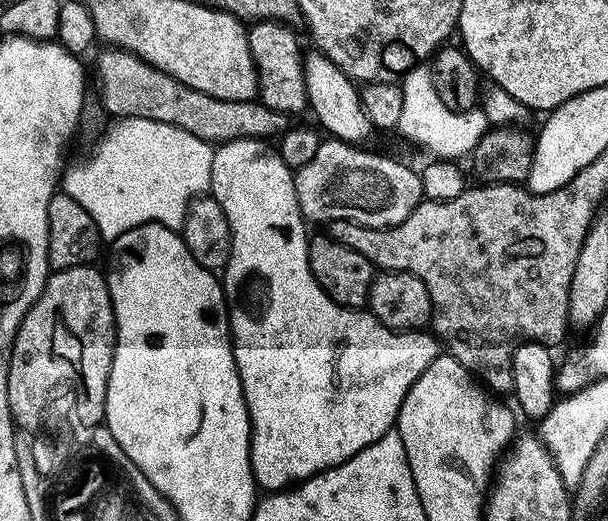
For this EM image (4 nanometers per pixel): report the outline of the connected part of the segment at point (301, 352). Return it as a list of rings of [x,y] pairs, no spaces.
[[[238,138],[221,144],[212,155],[210,193],[220,204],[222,211],[226,211],[226,219],[230,223],[232,232],[232,250],[228,267],[222,273],[222,284],[228,298],[228,324],[232,331],[232,350],[236,360],[236,369],[240,373],[248,418],[252,424],[252,474],[261,490],[283,491],[299,482],[307,481],[316,473],[346,463],[346,459],[358,455],[358,451],[370,447],[370,443],[382,439],[382,435],[393,432],[396,416],[400,413],[400,408],[410,387],[416,382],[418,375],[422,375],[430,367],[430,363],[434,363],[436,358],[441,356],[442,346],[431,332],[388,329],[371,311],[342,307],[338,303],[334,303],[334,299],[330,299],[330,295],[326,295],[326,291],[322,291],[318,279],[314,279],[314,275],[310,271],[308,262],[310,229],[298,207],[296,178],[293,170],[289,169],[288,164],[281,159],[279,152],[273,146],[271,149],[268,145],[271,144],[267,140],[254,138]]]

